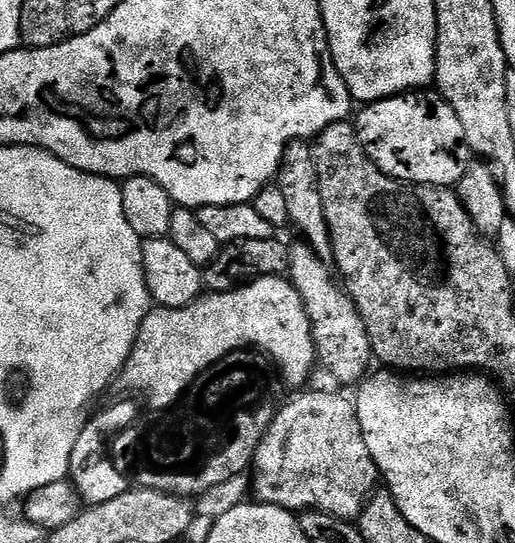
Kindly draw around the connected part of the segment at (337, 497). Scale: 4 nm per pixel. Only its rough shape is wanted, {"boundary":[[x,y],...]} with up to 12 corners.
{"boundary":[[297,393],[252,461],[265,506],[359,519],[378,489],[356,403]]}

